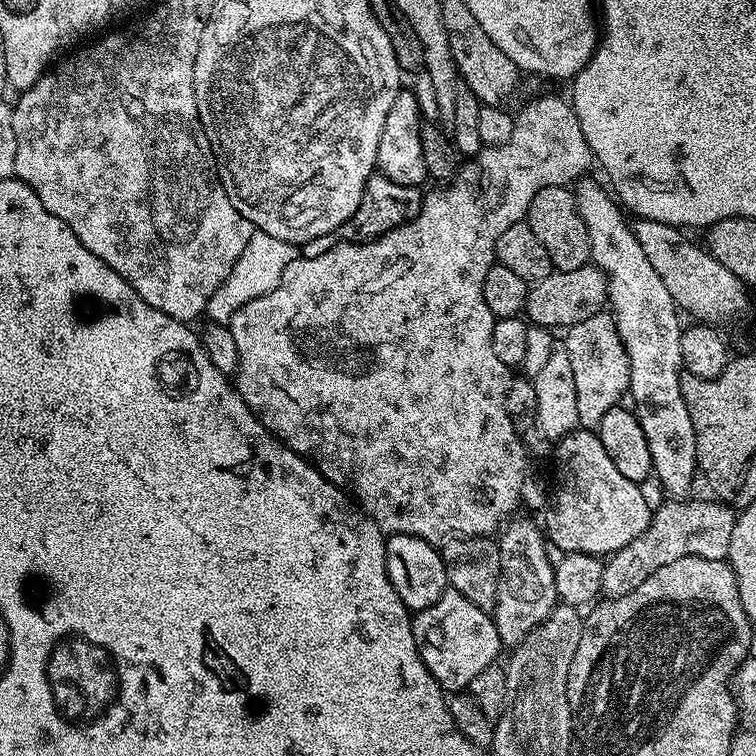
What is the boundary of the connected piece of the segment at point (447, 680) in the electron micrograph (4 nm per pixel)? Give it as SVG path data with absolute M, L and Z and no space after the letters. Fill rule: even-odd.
M451 590L444 592L442 598L434 602L434 606L415 613L412 629L422 662L445 690L467 689L468 684L474 682L478 674L482 674L482 670L497 663L496 655L502 652L495 619L474 606L470 598Z

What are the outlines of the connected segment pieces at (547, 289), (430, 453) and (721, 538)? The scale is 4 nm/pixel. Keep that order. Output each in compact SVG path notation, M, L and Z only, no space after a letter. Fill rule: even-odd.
M589 262L578 270L558 272L553 270L549 276L531 285L526 298L523 315L533 325L551 330L567 330L591 318L594 314L605 311L608 304L608 277L601 268ZM529 316L529 317L528 317Z
M540 96L530 101L520 113L517 111L514 119L516 125L506 143L481 147L478 160L488 164L488 168L472 164L476 162L465 163L468 165L465 168L463 165L453 179L443 186L436 186L433 192L423 193L420 213L413 220L390 229L383 236L368 238L363 242L337 242L318 258L301 255L286 266L276 289L246 302L230 321L240 359L234 387L248 409L287 448L312 463L330 483L343 488L364 515L369 516L385 534L410 534L433 542L443 542L452 537L488 538L507 525L524 492L524 475L528 472L528 456L524 453L526 444L518 435L506 410L510 368L494 354L492 331L497 319L490 306L486 306L486 298L482 298L482 286L486 282L486 274L497 263L498 238L506 234L510 226L521 223L527 217L530 202L534 202L534 194L546 186L562 188L575 185L591 173L588 171L594 168L594 157L586 142L586 134L582 134L576 111L565 97L563 100L560 96Z
M668 498L661 508L657 507L652 514L652 520L647 529L622 550L613 553L604 565L602 589L609 597L624 596L630 590L637 589L654 572L662 570L662 566L668 566L670 562L676 562L678 558L697 556L698 558L710 558L711 560L725 559L730 550L730 534L736 525L737 513L729 505L717 502L715 499L692 500L693 498Z

